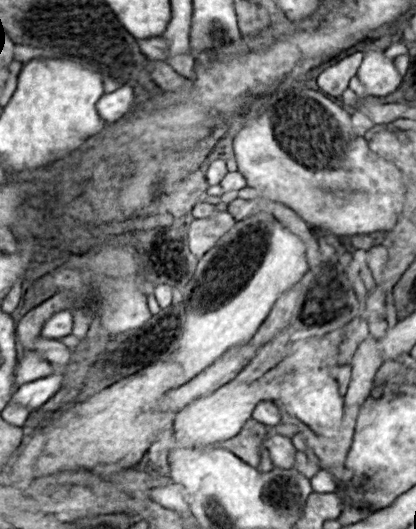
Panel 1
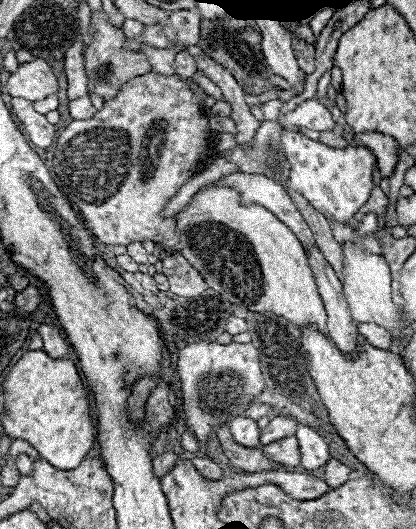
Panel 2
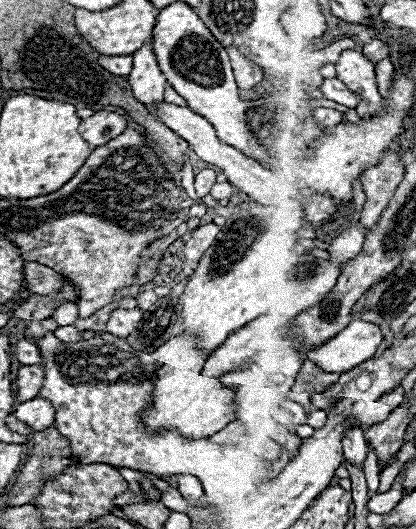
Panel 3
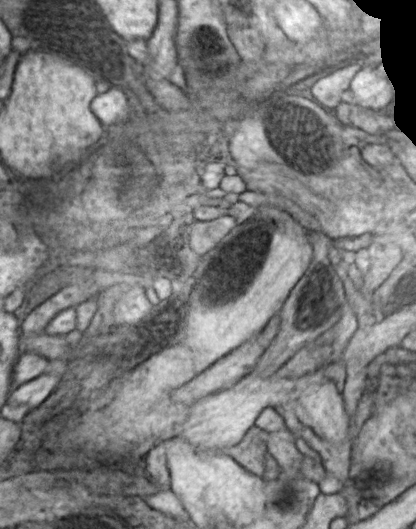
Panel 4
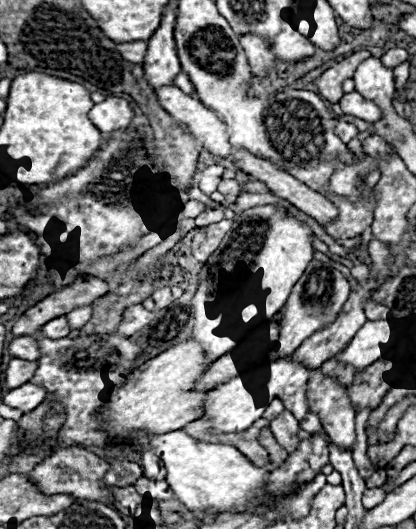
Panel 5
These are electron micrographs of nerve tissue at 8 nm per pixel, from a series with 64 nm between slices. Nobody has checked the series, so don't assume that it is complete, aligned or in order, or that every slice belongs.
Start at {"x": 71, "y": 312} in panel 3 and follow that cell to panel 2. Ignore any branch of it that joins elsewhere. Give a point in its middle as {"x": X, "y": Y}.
{"x": 259, "y": 409}

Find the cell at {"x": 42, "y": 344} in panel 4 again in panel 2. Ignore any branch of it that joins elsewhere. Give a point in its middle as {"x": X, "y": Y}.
{"x": 281, "y": 426}

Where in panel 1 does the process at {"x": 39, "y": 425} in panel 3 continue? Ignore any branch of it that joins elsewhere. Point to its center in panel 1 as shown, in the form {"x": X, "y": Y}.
{"x": 36, "y": 395}

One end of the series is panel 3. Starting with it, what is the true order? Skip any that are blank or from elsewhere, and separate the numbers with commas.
3, 5, 4, 1, 2

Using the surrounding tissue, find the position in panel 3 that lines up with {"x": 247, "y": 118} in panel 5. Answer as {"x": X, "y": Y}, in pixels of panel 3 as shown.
{"x": 235, "y": 122}

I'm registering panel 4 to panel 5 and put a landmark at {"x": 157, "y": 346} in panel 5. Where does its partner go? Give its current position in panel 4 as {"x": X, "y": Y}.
{"x": 160, "y": 340}

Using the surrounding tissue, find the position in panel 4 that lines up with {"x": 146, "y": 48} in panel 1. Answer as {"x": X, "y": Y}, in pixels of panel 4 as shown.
{"x": 134, "y": 52}

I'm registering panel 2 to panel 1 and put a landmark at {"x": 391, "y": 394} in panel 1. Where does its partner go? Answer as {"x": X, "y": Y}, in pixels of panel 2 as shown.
{"x": 343, "y": 90}

